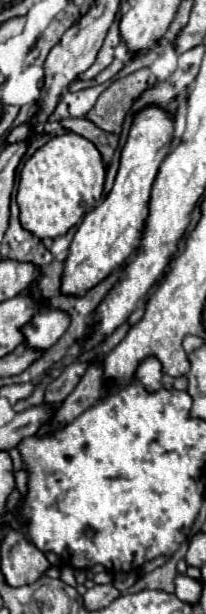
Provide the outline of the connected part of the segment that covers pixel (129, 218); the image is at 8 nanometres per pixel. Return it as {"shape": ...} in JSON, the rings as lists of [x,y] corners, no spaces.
{"shape":[[[145,105],[133,115],[129,137],[121,151],[121,163],[111,193],[93,207],[81,221],[73,241],[71,255],[65,261],[65,273],[61,289],[63,293],[83,295],[87,289],[103,281],[115,267],[119,267],[141,243],[145,221],[149,215],[151,187],[159,173],[159,165],[171,151],[175,133],[175,121],[169,111],[159,105]]]}

